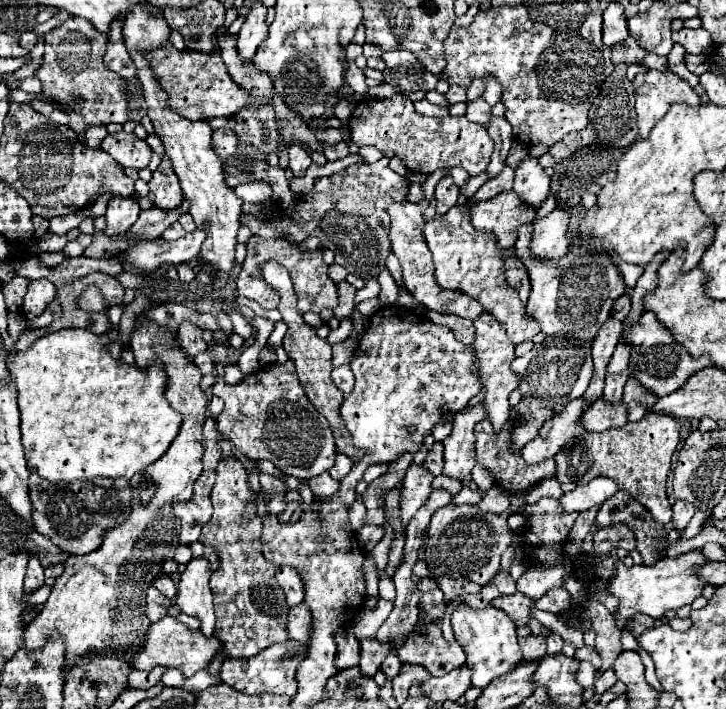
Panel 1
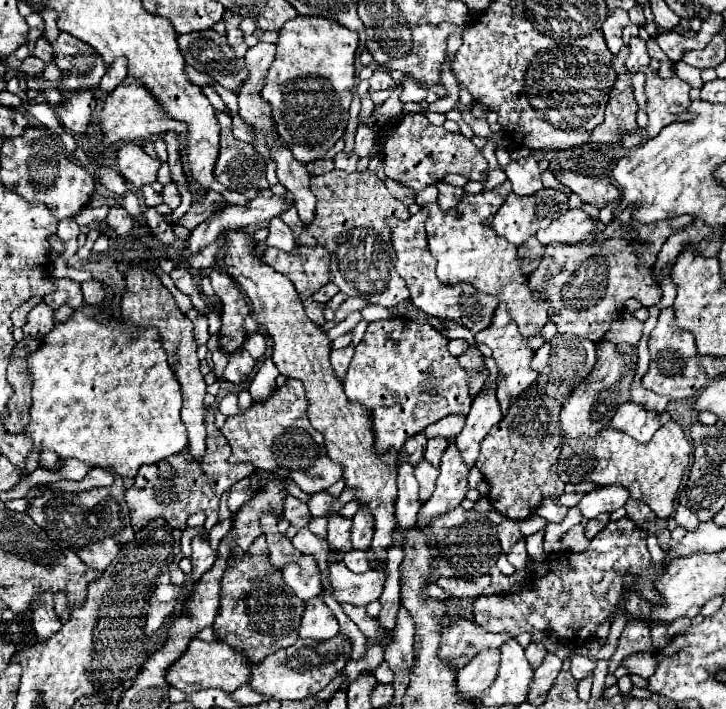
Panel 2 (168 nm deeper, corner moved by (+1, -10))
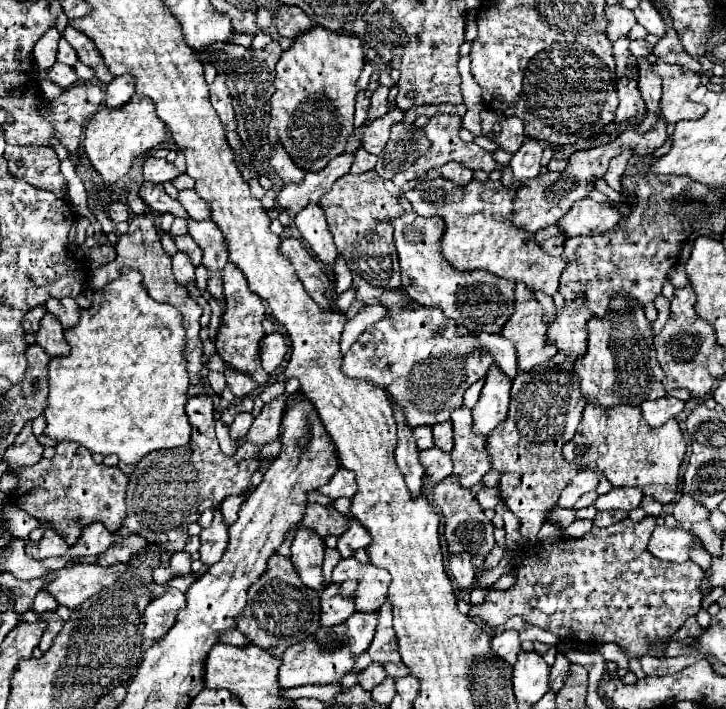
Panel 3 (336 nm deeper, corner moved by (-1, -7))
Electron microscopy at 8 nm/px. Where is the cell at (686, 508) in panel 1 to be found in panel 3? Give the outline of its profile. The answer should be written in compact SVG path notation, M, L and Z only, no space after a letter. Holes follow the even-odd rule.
M686 494L674 504L674 512L672 512L672 516L674 516L680 524L706 520L708 514L710 514L710 512L708 512L704 506L696 504L696 502L692 500L692 496L686 496Z

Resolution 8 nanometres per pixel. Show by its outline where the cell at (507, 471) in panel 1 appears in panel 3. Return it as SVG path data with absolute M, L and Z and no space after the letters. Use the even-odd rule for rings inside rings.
M558 352L550 362L538 364L532 372L518 372L512 382L510 412L486 440L492 468L502 472L498 482L500 498L520 518L520 536L528 544L536 540L562 488L578 474L578 466L562 458L562 446L574 436L584 406L586 402L574 376L574 362Z

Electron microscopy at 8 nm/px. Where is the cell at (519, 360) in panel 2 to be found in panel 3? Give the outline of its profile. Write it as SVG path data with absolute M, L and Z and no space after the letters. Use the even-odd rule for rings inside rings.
M518 282L514 288L514 314L502 326L498 336L510 340L518 352L518 368L530 372L534 366L548 362L556 354L554 344L546 344L546 326L542 322L544 310L538 306L534 294Z

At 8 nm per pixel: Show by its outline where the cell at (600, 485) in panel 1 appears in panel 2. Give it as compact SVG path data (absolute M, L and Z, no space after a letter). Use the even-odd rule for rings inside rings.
M598 487L584 495L584 499L578 503L578 509L586 519L594 519L600 513L612 513L628 501L630 493L624 487Z

